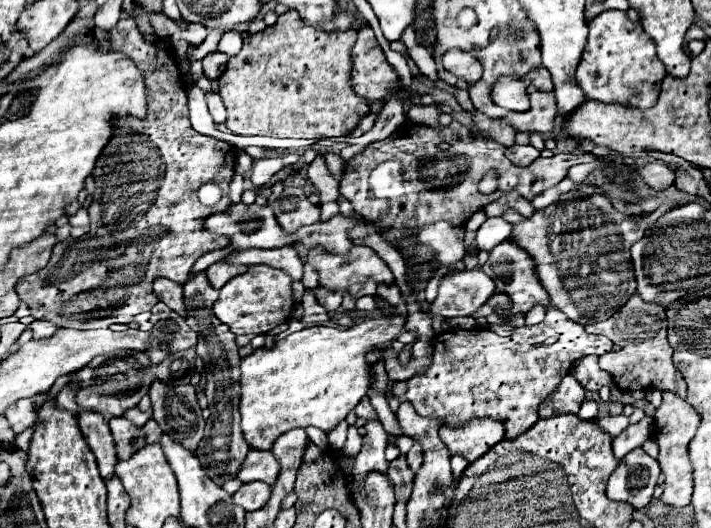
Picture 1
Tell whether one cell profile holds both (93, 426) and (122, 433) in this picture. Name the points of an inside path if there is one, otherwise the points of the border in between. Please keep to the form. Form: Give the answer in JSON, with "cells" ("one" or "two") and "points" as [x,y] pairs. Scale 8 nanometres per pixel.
{"cells":"two","points":[[107,419],[116,446],[116,459],[118,461]]}

